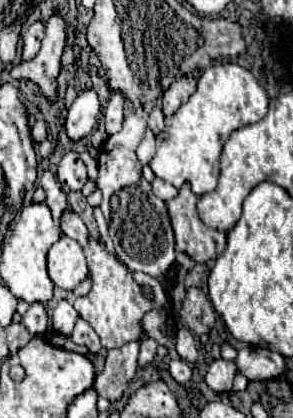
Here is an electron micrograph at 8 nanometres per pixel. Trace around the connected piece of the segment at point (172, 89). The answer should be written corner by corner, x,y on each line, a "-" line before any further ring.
191,74
173,82
163,94
163,114
165,116
175,114
179,110
179,106
195,92
195,88
197,88
197,80

